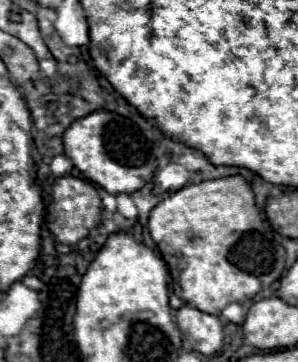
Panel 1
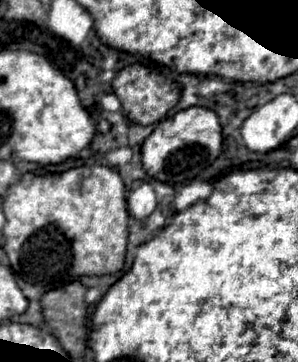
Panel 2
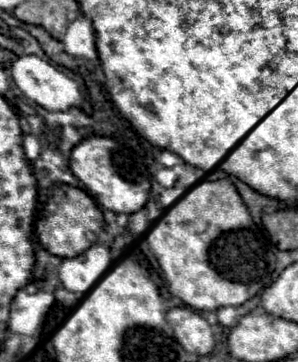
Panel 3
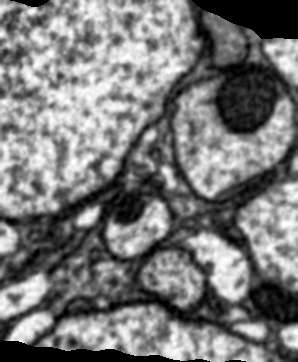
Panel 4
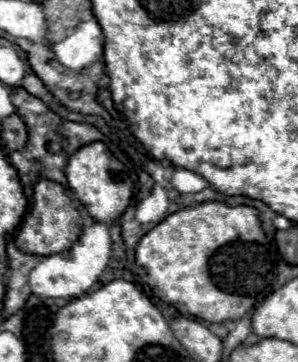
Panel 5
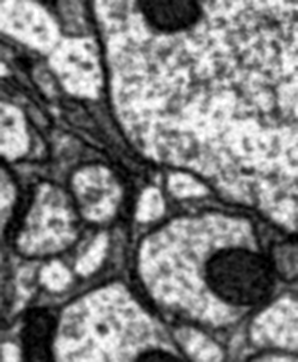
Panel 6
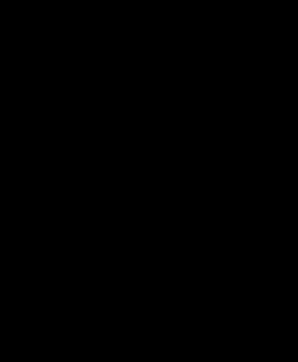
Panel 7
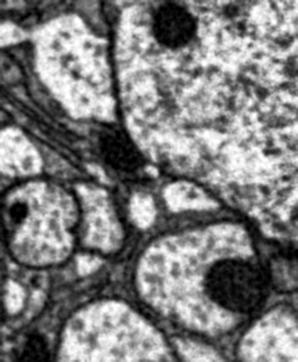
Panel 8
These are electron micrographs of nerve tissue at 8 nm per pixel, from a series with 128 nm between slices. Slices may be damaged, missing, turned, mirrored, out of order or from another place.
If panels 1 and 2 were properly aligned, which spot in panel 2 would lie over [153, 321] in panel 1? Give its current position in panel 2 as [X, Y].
[13, 139]

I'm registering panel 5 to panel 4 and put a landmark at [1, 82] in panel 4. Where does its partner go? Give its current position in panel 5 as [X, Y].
[229, 24]

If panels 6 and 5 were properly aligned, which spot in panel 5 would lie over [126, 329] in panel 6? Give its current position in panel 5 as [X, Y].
[127, 328]

